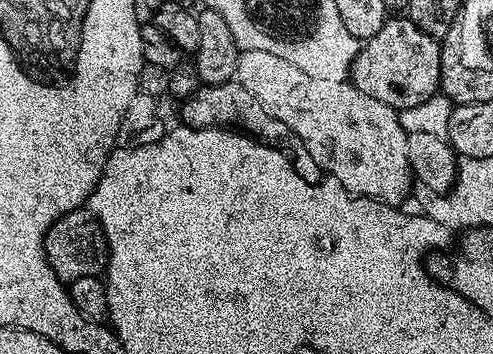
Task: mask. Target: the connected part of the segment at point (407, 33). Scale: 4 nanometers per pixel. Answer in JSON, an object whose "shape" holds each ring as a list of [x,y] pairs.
{"shape":[[[390,18],[384,26],[380,26],[380,30],[376,30],[376,34],[372,34],[370,40],[359,47],[348,80],[356,86],[356,90],[360,90],[360,94],[368,94],[368,98],[376,98],[376,102],[384,102],[396,110],[421,108],[424,102],[431,100],[439,91],[441,53],[441,43],[424,34],[424,30],[420,30],[420,26],[416,26],[410,19]]]}

